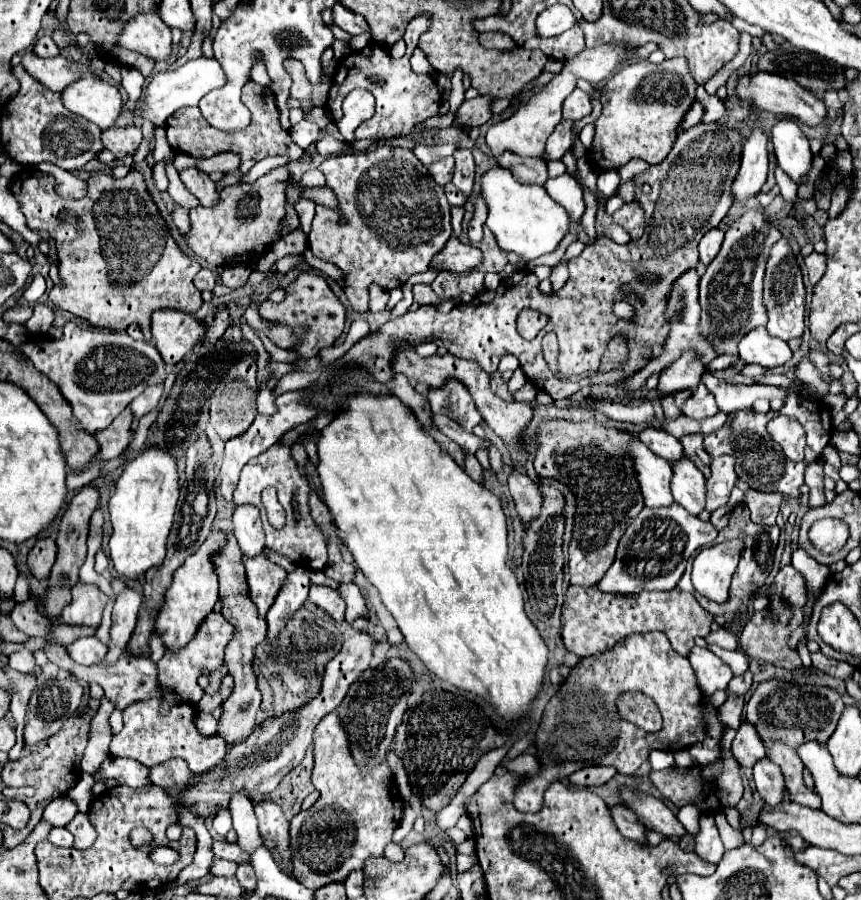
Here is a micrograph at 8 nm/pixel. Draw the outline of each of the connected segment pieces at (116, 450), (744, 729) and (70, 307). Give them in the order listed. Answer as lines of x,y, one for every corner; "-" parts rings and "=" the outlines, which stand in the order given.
124,409
106,429
98,431
98,443
100,443
100,457
102,459
116,459
122,449
126,449
132,441
132,425
134,415
130,409
=
742,723
736,731
732,753
742,767
754,767
762,757
766,757
766,747
762,747
762,741
758,741
758,733
754,733
750,723
=
38,169
16,173
10,181
10,187
14,197
22,203
22,213
26,215
28,227
34,231
46,231
56,241
58,271
64,281
62,287
54,287
48,293
56,307
110,331
126,329
130,323
140,323
146,341
150,341
150,317
156,309
176,309
186,313
200,309
202,297
194,287
192,277
202,269
202,265
196,259
186,257
176,245
166,221
160,217
160,211
148,193
144,175
140,171
130,169
124,179
114,179
108,173
92,173
86,179
88,193
82,199
60,197
56,193
56,179
40,173

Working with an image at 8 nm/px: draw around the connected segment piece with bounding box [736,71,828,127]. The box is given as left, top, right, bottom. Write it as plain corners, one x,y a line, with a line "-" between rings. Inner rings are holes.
762,71
752,77
742,77
736,85
736,91
742,101
754,103
764,111
770,111
770,113
776,113
782,117
790,117
794,121
808,125
808,127
816,127
816,125
824,123
824,119
828,117
828,109
826,109
824,99
820,99
816,93
810,93
808,89
802,89
794,79
778,77
776,73

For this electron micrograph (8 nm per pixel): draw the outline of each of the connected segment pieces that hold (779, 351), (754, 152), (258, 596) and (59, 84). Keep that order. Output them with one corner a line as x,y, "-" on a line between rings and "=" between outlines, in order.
756,327
748,331
740,345
740,359
746,363
758,363
768,369
784,365
788,359
792,359
792,351
786,345
786,341
772,337
766,327
=
754,125
752,133
744,143
742,165
732,185
736,201
744,203
748,197
756,195
764,185
766,175
768,175
768,133
760,125
=
264,555
244,557
244,565
252,601
258,605
258,611
266,615
266,611
274,603
274,597
278,595
278,589
282,587
282,581
286,579
286,571
=
24,53
22,55
22,65
26,67
26,71
34,79
42,81
42,85
46,85
48,89
64,91
66,85
74,83
82,75
102,77
106,63
100,57
92,57
90,61
82,63
82,61
74,61
70,57
64,57
64,55
42,59
34,53

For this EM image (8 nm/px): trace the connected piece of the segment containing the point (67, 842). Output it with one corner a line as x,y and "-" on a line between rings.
54,827
50,831
50,835
48,835
48,841
58,845
58,847
72,847
74,837
72,837
72,833
66,827

